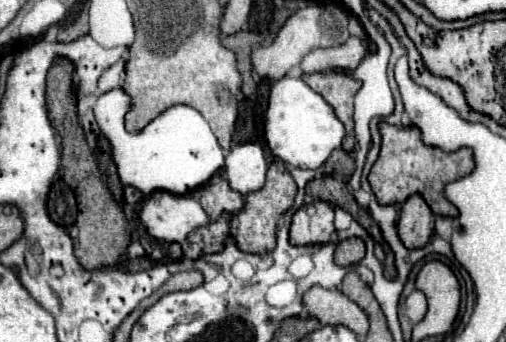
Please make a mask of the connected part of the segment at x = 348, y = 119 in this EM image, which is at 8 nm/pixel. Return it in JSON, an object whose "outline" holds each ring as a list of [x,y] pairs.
{"outline":[[[318,72],[318,74],[304,74],[302,80],[318,92],[336,112],[338,120],[346,128],[346,138],[342,148],[352,152],[354,148],[354,122],[352,122],[352,98],[362,86],[358,80],[344,72]]]}

